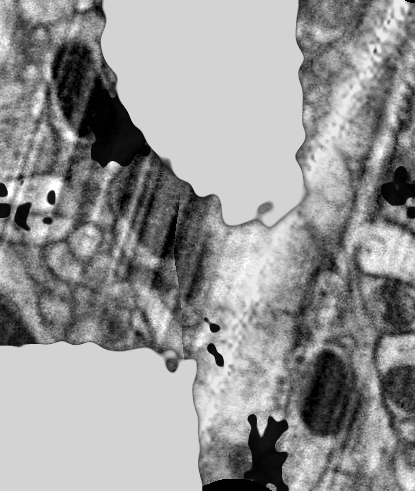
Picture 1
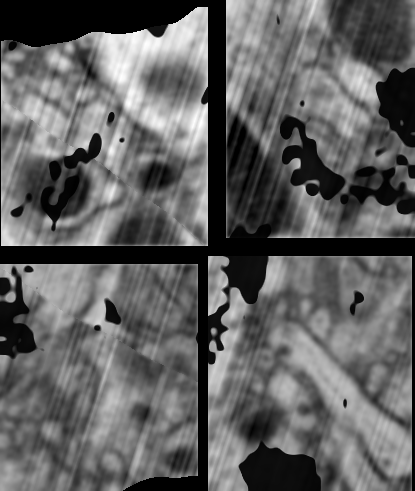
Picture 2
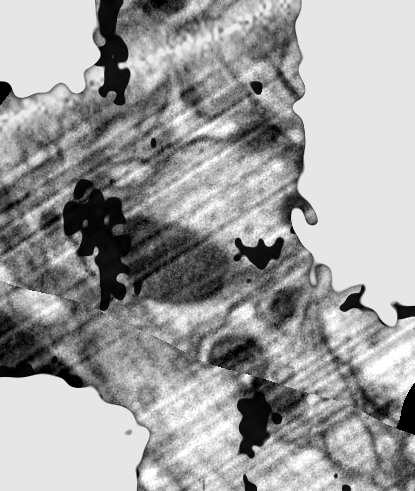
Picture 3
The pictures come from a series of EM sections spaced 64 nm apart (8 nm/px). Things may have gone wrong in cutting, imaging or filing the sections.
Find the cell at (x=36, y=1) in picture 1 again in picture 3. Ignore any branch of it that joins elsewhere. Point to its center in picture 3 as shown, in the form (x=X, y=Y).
(x=348, y=440)

